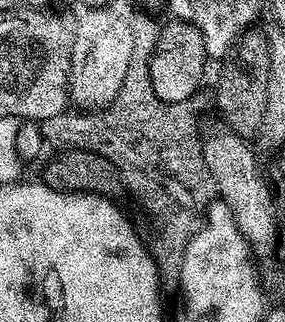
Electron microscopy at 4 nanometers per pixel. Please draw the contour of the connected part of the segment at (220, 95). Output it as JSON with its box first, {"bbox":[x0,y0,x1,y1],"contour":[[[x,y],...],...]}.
{"bbox":[215,28,269,140],"contour":[[[251,28],[240,36],[222,66],[219,83],[215,86],[215,102],[223,117],[220,118],[222,125],[246,140],[254,139],[265,120],[265,104],[269,100],[269,44],[262,29]]]}

